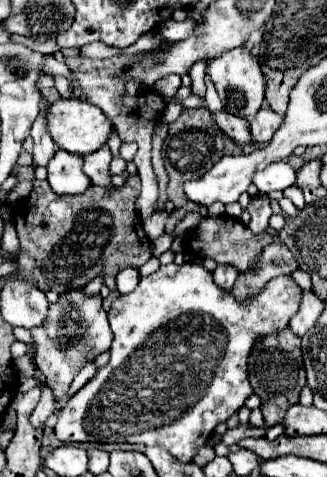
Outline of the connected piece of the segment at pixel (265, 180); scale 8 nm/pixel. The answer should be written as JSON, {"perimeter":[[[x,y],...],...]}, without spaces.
{"perimeter":[[[284,161],[270,163],[266,169],[262,169],[262,171],[258,171],[254,175],[252,183],[256,185],[256,189],[260,193],[270,193],[270,191],[276,191],[276,189],[286,189],[286,187],[296,183],[296,171],[288,163],[284,163]]]}

